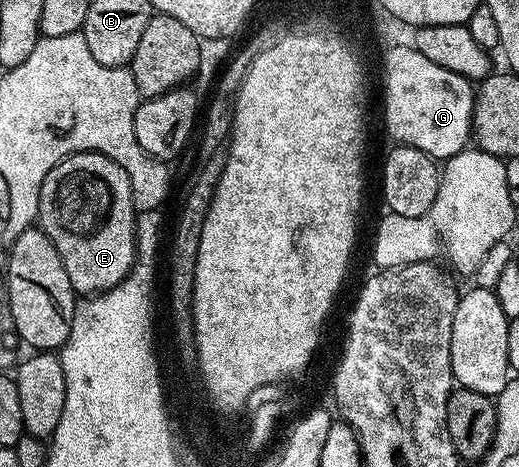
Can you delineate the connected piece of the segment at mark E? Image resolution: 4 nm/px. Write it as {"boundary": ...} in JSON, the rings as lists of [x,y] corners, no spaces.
{"boundary":[[[72,155],[58,163],[45,177],[39,198],[38,226],[53,241],[79,297],[113,289],[135,264],[135,228],[119,227],[114,219],[114,203],[119,199],[118,189],[111,187],[115,179],[111,175],[99,176],[94,161],[91,157]]]}

